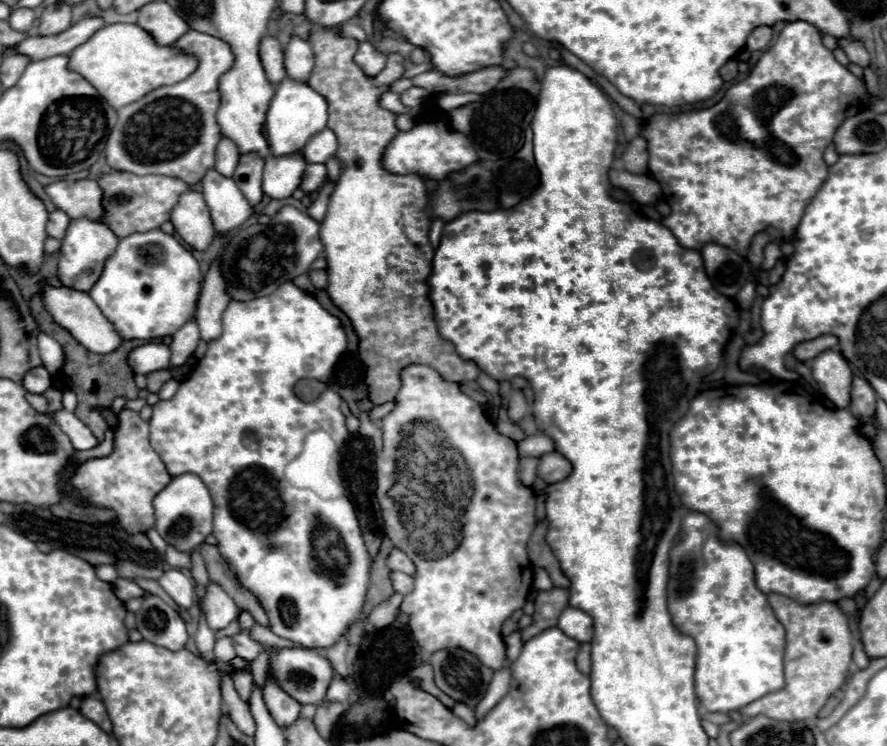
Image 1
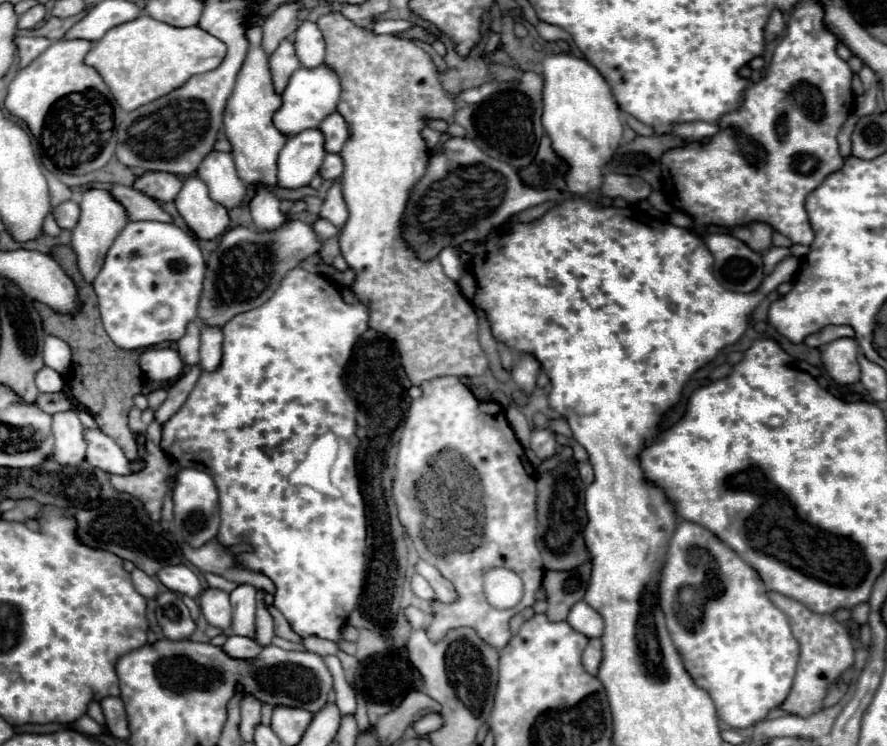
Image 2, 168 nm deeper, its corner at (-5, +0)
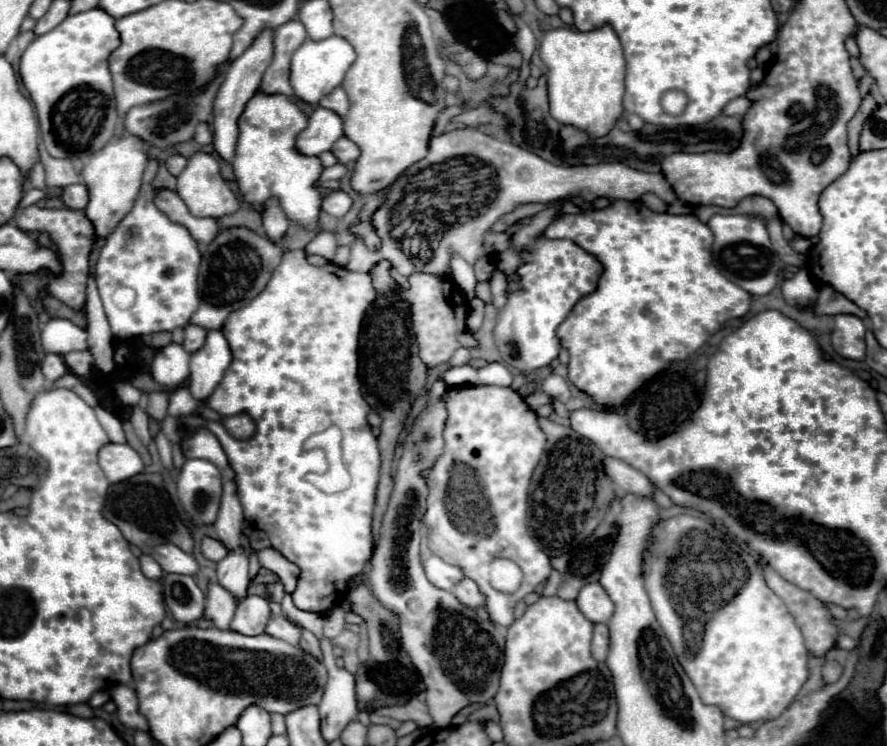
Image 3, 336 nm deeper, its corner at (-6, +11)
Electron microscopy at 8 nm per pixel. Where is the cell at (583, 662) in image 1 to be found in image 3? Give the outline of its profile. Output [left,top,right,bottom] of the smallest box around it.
[592,624,608,660]

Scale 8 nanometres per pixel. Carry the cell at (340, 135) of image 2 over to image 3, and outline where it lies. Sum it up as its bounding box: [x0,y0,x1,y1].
[320,88,348,118]

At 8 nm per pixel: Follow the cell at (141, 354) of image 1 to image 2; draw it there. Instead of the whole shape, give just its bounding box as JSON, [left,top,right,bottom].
[141,349,185,383]

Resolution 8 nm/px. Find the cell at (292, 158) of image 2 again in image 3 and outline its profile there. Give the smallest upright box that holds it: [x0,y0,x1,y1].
[298,106,342,156]

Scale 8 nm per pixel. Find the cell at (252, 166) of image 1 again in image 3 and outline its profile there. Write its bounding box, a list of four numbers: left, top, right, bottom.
[262,200,288,240]

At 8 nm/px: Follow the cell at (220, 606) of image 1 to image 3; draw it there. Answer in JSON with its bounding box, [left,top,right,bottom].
[204,582,238,630]

